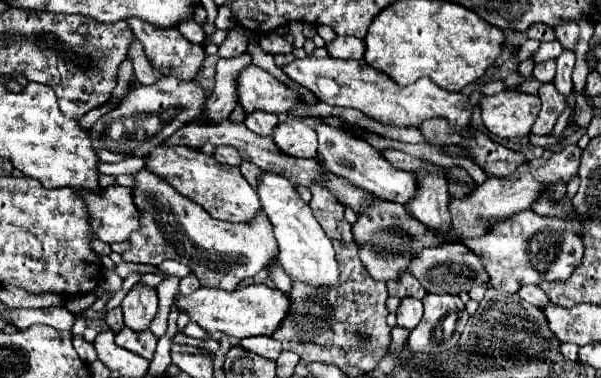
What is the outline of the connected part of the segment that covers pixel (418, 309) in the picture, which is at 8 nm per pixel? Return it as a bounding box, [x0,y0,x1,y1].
[397,297,423,329]

